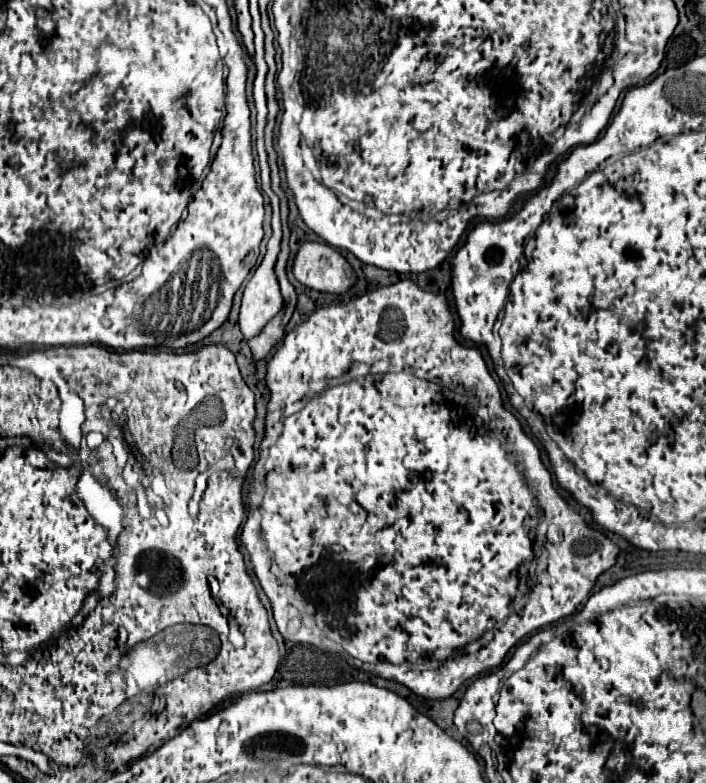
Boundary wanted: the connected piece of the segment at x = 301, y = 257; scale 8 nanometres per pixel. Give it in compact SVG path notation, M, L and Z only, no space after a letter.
M304 241L294 257L292 273L302 285L322 291L322 293L346 293L354 283L356 275L350 267L350 277L346 275L348 261L328 243Z

